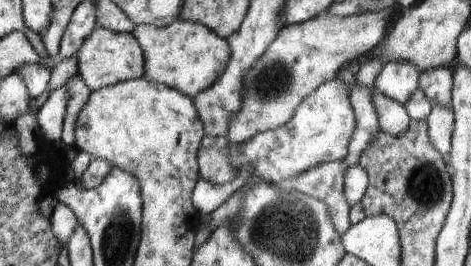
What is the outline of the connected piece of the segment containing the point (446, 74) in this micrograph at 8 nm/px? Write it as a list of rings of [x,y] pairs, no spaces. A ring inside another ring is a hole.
[[[451,66],[430,67],[420,72],[419,88],[432,106],[451,107],[452,72]]]

